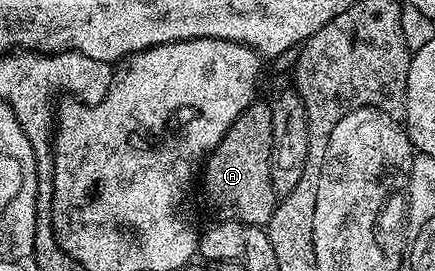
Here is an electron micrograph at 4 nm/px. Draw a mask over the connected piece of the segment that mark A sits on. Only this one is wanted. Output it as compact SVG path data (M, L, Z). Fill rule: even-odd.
M255 102L247 106L224 138L207 155L200 172L200 184L210 204L223 220L237 220L243 226L269 225L276 207L272 186L272 108L269 103Z

